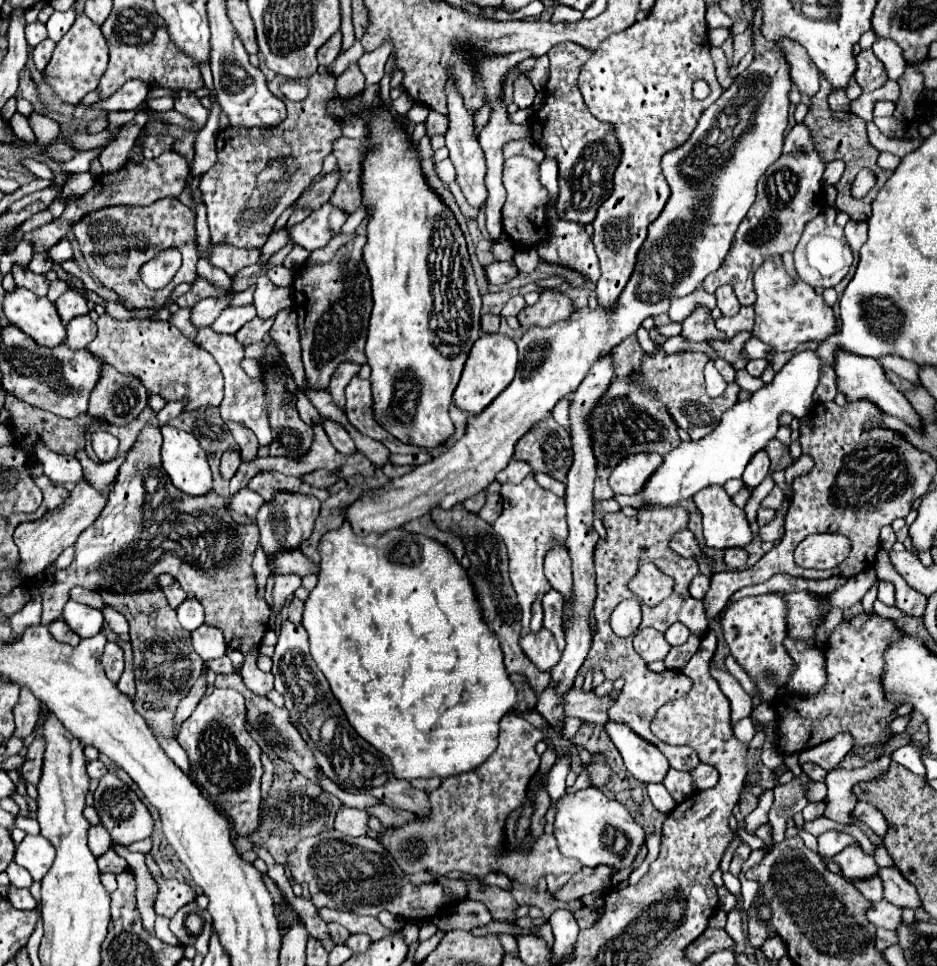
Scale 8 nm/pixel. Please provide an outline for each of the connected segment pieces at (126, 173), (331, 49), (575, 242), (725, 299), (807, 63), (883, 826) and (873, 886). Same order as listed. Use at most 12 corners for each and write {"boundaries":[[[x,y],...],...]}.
{"boundaries":[[[176,150],[100,174],[64,214],[28,234],[46,254],[86,214],[148,206],[185,187],[189,164]],[[336,32],[318,50],[318,62],[330,66],[340,54],[342,34]],[[558,220],[536,248],[540,260],[598,282],[584,226]],[[730,286],[716,290],[718,308],[724,316],[734,316],[740,302]],[[782,38],[788,48],[792,82],[812,98],[820,90],[818,68],[804,48]],[[858,802],[854,816],[880,838],[888,822],[868,802]],[[880,878],[856,886],[870,902],[884,898]]]}

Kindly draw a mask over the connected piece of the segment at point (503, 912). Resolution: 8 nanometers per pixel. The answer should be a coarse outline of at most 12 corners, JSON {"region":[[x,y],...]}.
{"region":[[468,880],[472,900],[480,900],[496,922],[516,924],[516,900],[508,890],[480,888]]}

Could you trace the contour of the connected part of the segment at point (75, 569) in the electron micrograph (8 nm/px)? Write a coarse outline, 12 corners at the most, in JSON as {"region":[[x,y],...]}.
{"region":[[146,426],[116,488],[42,594],[118,594],[170,572],[206,624],[256,666],[270,606],[256,596],[258,526],[222,496],[184,496]]}

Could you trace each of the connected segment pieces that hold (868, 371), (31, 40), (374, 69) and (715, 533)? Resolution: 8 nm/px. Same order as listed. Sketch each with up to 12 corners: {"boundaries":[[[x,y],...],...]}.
{"boundaries":[[[838,350],[838,392],[920,428],[920,416],[874,358]],[[42,22],[26,24],[28,46],[46,40],[46,26]],[[388,44],[366,52],[358,66],[366,84],[378,84],[388,60]],[[722,486],[694,496],[708,548],[744,548],[752,530]]]}

